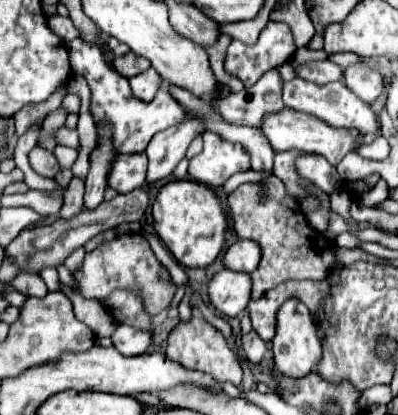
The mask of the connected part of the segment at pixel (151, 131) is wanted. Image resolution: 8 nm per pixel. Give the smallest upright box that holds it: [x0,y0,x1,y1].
[67,38,185,154]

